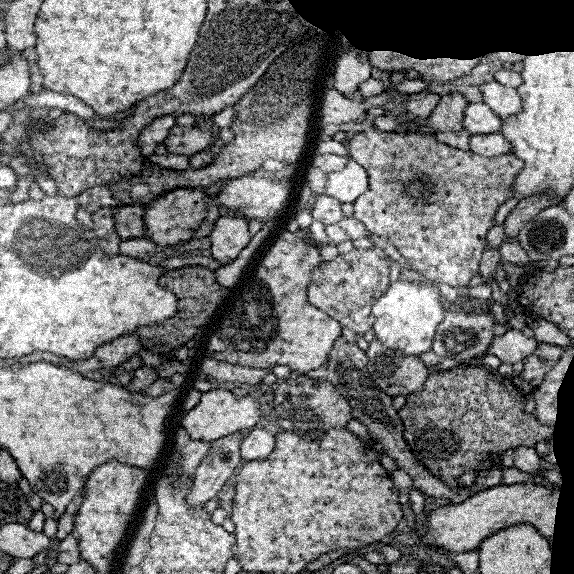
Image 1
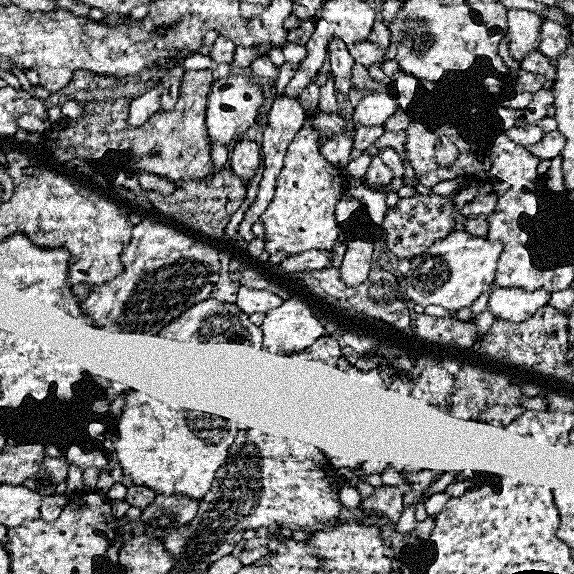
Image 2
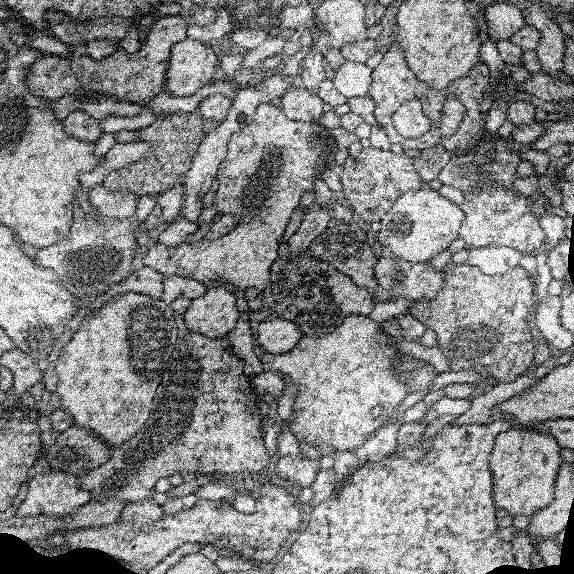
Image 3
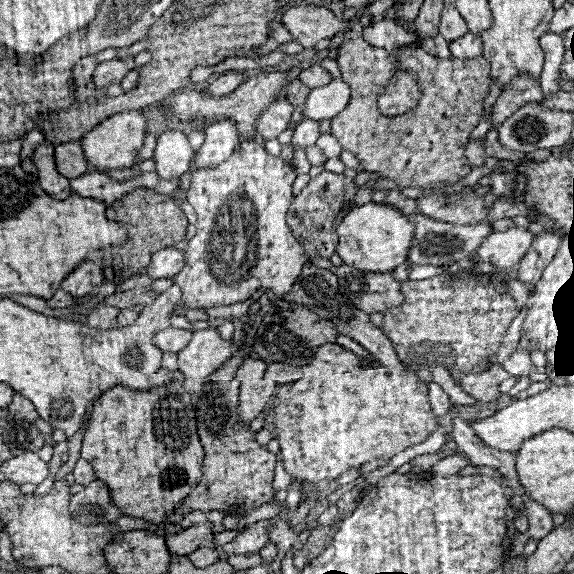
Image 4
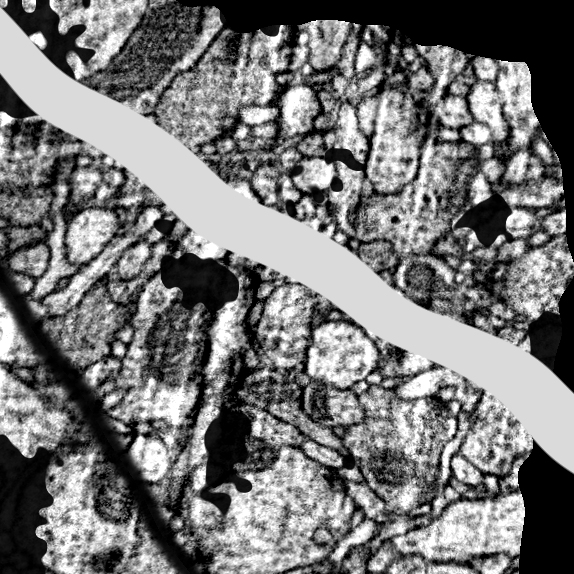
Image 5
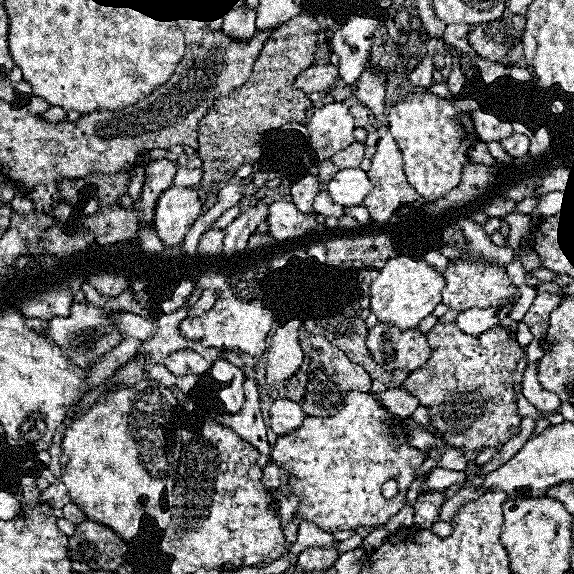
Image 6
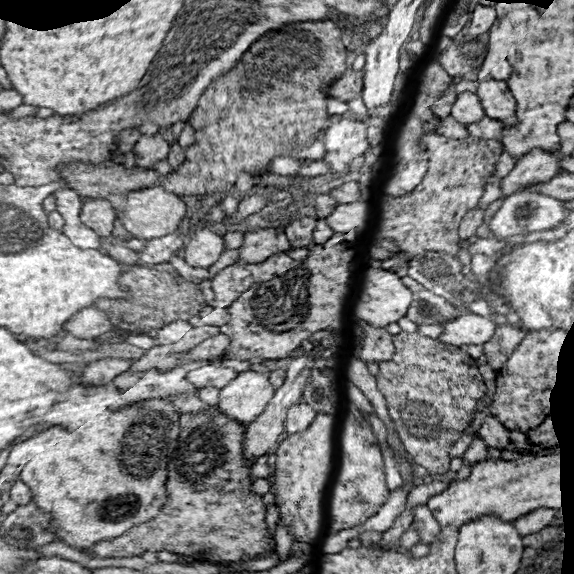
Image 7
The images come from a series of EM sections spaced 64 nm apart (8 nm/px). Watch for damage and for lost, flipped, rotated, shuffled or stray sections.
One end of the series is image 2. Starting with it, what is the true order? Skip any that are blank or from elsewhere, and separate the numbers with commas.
2, 3, 6, 5, 7, 4, 1

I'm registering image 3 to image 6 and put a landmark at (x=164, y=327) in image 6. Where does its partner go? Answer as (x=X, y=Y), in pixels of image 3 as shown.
(x=166, y=255)

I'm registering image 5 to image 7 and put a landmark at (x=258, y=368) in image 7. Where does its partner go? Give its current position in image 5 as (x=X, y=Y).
(x=156, y=428)

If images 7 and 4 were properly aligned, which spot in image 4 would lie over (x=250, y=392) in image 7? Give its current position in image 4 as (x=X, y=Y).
(x=202, y=355)

